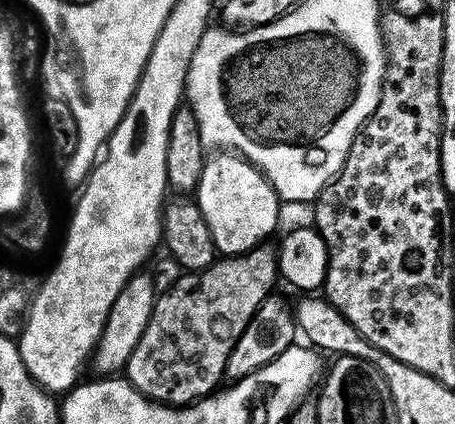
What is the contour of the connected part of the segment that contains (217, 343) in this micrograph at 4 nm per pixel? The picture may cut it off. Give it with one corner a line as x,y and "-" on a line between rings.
264,242
238,256
216,259
208,268
188,271
164,296
162,293
156,299
153,314
149,314
149,322
145,326
145,334
141,334
141,342
133,346
133,354
128,358
125,369
125,378
141,395
156,400
158,404
186,406
216,391
215,383
224,379
227,359
237,338
241,338
253,314
272,295
271,286
279,276
277,252
269,245

